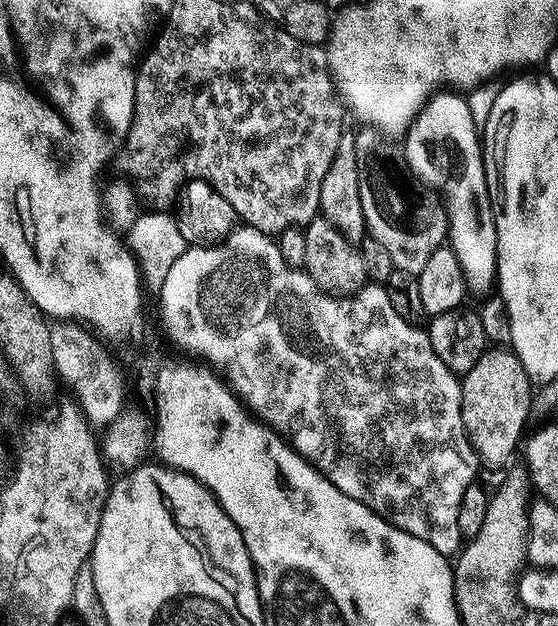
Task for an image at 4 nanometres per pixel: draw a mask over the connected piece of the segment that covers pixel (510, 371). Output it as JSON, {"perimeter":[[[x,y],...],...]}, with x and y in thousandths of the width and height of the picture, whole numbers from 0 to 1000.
{"perimeter":[[[880,553],[839,589],[839,596],[826,601],[828,613],[828,665],[832,666],[832,685],[842,700],[842,709],[849,714],[849,725],[866,741],[878,746],[900,746],[921,727],[921,719],[930,719],[932,696],[937,693],[935,681],[943,676],[943,660],[950,653],[950,623],[953,613],[946,596],[939,596],[939,583],[932,583],[932,570],[912,553]]]}

